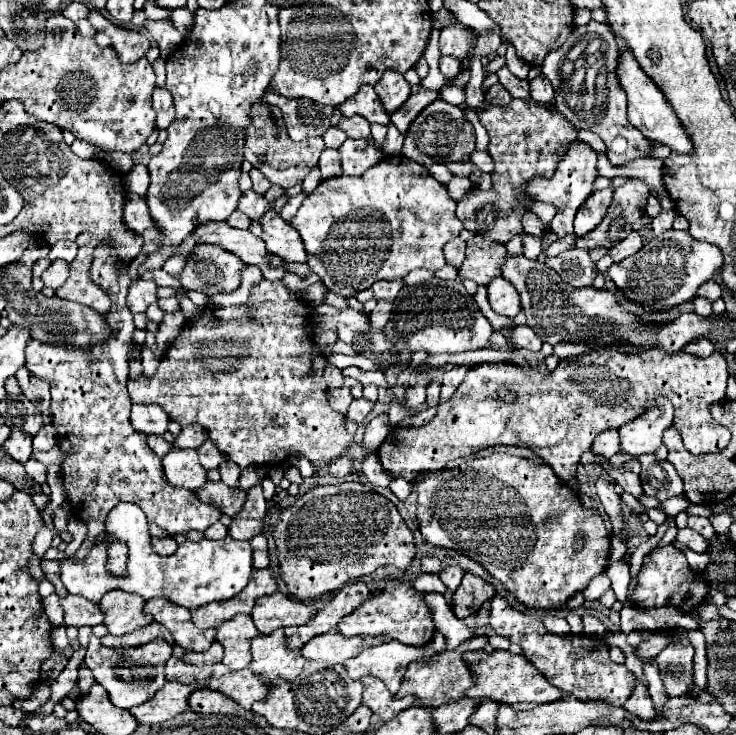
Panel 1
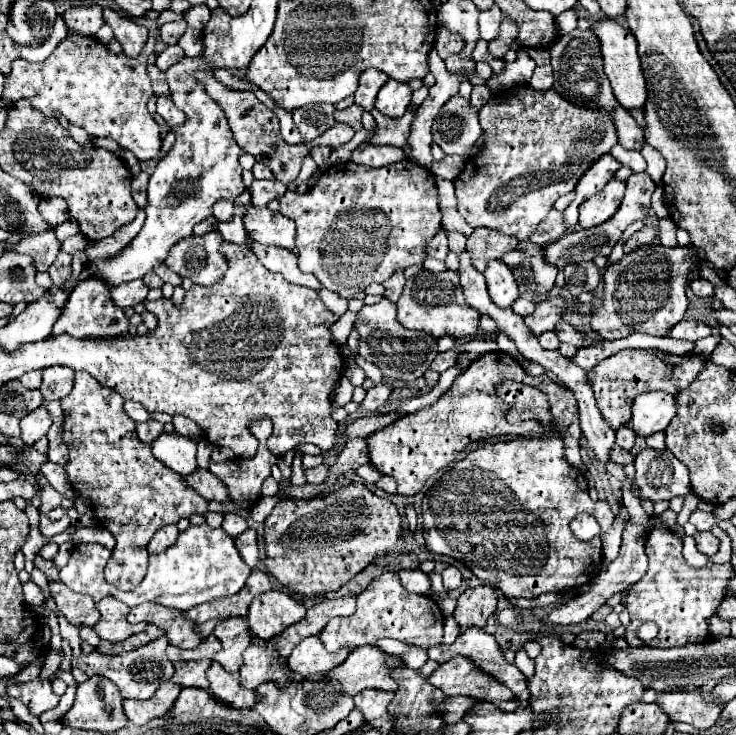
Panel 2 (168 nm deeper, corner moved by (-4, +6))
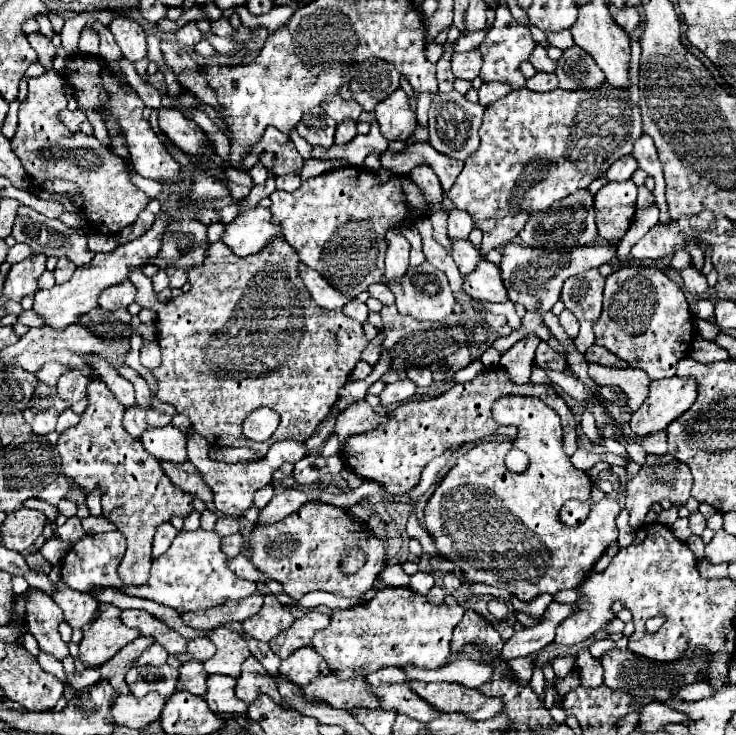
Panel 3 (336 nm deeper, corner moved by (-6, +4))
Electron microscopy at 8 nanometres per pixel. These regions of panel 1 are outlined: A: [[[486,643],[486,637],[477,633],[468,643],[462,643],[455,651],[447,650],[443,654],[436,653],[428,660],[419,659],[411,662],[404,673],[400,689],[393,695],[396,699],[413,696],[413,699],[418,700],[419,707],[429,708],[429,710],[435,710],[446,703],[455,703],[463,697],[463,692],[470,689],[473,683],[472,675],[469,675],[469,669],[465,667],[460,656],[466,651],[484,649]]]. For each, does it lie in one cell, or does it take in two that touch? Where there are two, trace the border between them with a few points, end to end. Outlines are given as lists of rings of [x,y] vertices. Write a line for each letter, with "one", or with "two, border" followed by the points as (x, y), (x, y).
A: one

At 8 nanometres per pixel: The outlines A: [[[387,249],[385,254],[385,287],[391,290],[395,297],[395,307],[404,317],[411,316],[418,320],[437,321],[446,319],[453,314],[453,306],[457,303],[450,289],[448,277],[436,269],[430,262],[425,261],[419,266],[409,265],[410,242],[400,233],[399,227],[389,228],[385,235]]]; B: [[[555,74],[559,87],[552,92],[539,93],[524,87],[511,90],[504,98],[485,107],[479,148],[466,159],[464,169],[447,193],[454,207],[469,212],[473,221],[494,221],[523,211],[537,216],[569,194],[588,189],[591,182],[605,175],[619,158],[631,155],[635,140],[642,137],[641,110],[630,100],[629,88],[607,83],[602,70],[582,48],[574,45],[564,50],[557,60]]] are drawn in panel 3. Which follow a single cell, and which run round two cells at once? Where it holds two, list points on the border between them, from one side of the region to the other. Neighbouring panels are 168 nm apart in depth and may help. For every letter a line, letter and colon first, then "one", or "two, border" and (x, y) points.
A: two, border (409, 265), (400, 278), (386, 281)
B: two, border (605, 81), (596, 87), (580, 89), (563, 89), (558, 87)

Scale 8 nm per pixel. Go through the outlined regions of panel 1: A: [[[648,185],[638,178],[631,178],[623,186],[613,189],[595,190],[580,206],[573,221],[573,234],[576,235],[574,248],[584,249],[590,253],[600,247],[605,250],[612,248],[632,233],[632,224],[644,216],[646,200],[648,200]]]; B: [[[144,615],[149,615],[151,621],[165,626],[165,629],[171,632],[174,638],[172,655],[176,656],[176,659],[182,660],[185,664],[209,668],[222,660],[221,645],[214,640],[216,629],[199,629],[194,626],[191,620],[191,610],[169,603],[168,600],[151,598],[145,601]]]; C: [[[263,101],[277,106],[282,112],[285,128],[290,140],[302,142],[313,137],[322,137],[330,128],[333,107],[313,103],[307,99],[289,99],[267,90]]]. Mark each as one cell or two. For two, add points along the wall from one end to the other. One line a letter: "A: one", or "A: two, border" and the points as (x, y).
A: two, border (614, 189), (610, 205), (603, 218), (584, 235), (577, 237)
B: two, border (214, 640), (202, 651), (185, 650), (176, 644), (174, 645)
C: one

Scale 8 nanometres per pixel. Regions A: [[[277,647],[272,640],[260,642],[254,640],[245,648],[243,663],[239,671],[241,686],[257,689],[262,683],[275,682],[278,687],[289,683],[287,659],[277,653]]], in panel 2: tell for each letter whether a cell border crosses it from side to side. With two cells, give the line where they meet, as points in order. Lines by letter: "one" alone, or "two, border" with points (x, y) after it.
A: one

